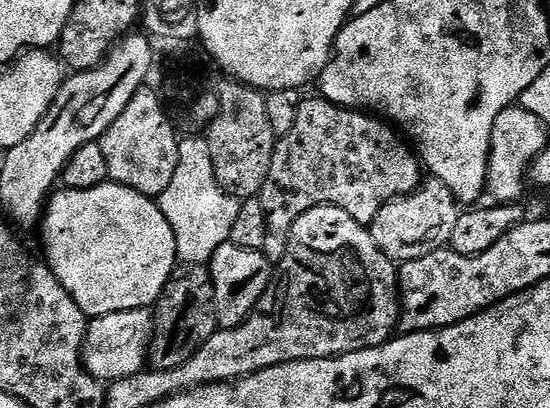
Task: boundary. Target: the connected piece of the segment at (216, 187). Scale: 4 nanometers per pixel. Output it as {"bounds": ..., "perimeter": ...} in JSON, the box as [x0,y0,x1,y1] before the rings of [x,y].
{"bounds":[158,137,240,267],"perimeter":[[[184,137],[179,143],[177,172],[169,188],[160,194],[158,199],[165,220],[173,228],[177,244],[177,259],[184,267],[207,266],[213,252],[221,244],[230,242],[233,232],[233,220],[237,220],[240,199],[226,194],[213,172],[213,160],[209,156],[209,144],[206,137]]]}

